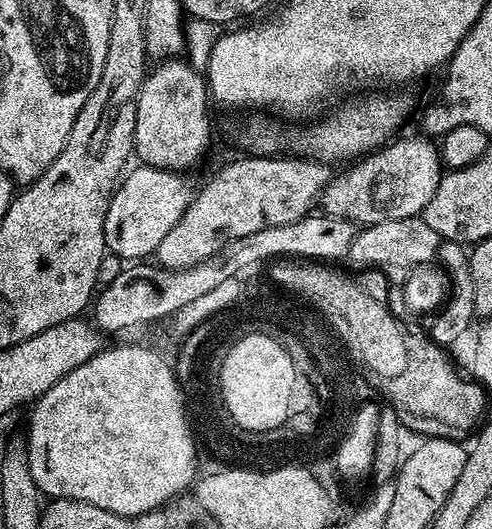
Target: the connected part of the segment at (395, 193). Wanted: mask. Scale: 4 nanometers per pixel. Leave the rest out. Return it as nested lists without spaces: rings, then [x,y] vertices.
[[[426,137],[402,138],[395,138],[359,158],[353,165],[347,166],[350,168],[343,175],[335,174],[330,184],[322,190],[321,210],[359,225],[421,216],[428,201],[432,201],[432,193],[436,193],[444,174],[440,147]]]

